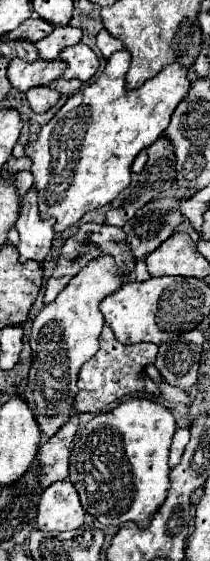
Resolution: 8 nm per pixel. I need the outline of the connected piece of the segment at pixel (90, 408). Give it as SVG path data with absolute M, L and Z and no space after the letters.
M104 327L100 333L100 349L98 353L88 359L80 373L78 373L78 395L74 399L72 409L80 413L102 413L108 405L142 393L144 391L144 369L156 361L158 345L154 343L136 343L136 345L122 345L116 341L110 327Z

